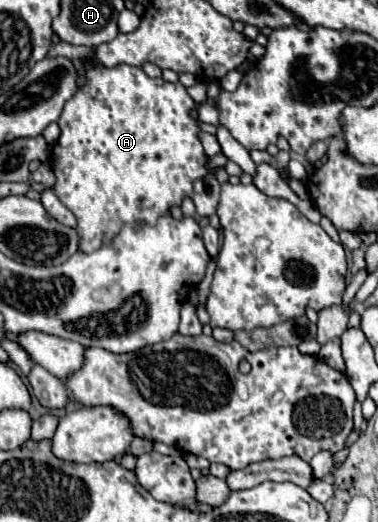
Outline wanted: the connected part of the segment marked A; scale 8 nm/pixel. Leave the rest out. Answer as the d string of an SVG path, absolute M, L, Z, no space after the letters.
M98 65L98 67L92 67L92 69L86 71L86 85L82 85L82 89L70 101L66 101L66 105L64 105L64 111L62 111L60 119L58 119L58 125L62 129L62 135L60 135L58 143L54 143L54 147L52 147L52 171L56 175L54 193L74 213L74 217L78 221L76 229L78 229L78 235L82 237L80 251L90 253L90 251L106 245L106 241L110 241L110 237L114 237L124 223L130 223L130 221L146 221L146 223L154 225L154 221L160 215L166 215L168 213L168 209L170 209L172 203L180 205L182 197L190 197L192 195L192 183L198 177L204 177L208 173L214 173L214 171L208 171L206 169L206 155L204 155L202 143L198 141L198 135L196 135L198 133L198 123L188 115L192 107L196 107L196 103L192 101L192 97L188 95L188 91L184 89L182 83L168 83L162 77L152 79L140 67L132 67L132 65L104 67L104 65Z

